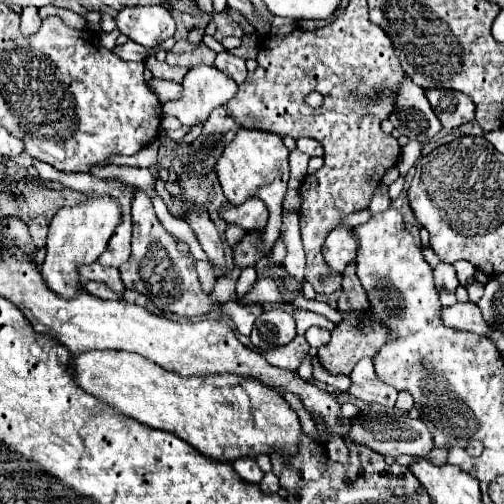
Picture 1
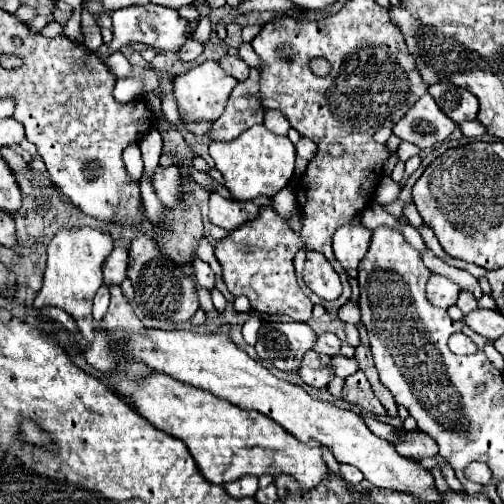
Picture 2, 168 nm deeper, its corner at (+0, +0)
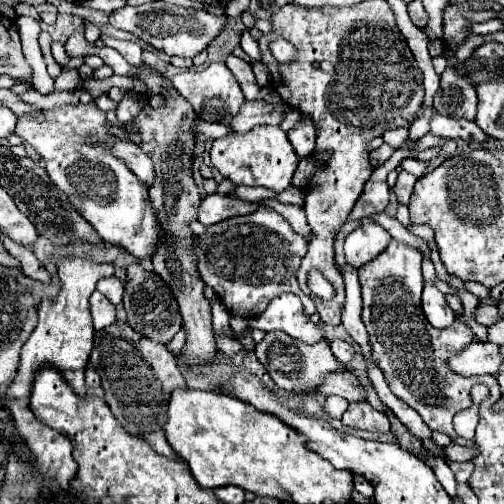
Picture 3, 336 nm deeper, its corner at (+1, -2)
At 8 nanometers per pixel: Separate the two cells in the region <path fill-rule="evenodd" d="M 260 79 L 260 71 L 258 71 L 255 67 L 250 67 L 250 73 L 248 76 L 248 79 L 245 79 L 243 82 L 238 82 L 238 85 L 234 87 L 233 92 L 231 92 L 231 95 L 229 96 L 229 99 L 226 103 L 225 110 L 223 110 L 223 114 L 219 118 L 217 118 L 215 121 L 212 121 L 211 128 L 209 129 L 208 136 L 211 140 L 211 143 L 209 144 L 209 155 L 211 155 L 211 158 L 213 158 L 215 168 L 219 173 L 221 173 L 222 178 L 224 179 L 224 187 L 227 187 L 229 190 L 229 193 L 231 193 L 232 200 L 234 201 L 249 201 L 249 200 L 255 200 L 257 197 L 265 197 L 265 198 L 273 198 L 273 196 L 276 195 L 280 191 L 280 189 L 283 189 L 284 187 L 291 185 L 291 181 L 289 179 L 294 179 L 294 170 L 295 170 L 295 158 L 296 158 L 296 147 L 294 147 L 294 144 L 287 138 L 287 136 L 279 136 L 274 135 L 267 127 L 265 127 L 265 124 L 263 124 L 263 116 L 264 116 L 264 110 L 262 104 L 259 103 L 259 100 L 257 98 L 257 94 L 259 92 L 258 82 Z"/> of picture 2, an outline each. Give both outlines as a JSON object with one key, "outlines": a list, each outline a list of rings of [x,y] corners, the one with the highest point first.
{"outlines":[[[[250,67],[248,79],[234,87],[223,114],[212,121],[208,132],[211,142],[232,141],[253,125],[263,124],[264,110],[257,98],[259,79],[260,71]]],[[[265,124],[253,125],[232,141],[212,141],[208,151],[234,201],[273,198],[280,189],[291,185],[289,179],[295,176],[296,147],[287,136],[274,135]]]]}

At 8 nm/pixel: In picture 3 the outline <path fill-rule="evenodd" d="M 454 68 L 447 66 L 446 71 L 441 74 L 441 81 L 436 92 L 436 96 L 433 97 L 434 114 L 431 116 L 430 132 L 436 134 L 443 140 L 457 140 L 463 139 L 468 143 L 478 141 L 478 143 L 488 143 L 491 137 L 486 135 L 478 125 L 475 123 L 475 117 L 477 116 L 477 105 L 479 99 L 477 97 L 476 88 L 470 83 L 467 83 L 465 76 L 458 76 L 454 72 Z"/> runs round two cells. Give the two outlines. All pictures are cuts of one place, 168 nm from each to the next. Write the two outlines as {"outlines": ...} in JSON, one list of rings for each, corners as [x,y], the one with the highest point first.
{"outlines":[[[[447,66],[441,74],[438,91],[433,97],[433,108],[446,117],[475,121],[479,102],[476,88],[467,83],[465,76],[460,77],[454,71]]],[[[434,112],[431,116],[430,132],[436,134],[443,140],[457,140],[463,139],[468,143],[478,141],[478,143],[488,143],[491,137],[486,135],[475,121],[468,121],[467,119],[457,119],[453,117],[446,117],[441,113]]]]}

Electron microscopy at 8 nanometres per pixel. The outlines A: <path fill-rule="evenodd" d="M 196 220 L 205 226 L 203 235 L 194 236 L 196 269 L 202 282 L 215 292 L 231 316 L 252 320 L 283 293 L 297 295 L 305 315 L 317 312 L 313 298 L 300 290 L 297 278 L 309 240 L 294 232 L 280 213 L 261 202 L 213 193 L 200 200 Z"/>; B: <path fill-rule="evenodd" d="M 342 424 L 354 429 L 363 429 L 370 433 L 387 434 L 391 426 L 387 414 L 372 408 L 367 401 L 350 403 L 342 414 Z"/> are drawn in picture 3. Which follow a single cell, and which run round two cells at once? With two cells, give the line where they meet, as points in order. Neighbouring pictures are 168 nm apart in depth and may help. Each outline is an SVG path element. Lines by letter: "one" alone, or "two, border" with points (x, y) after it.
A: two, border (261, 206), (247, 214), (231, 216), (205, 226)
B: one

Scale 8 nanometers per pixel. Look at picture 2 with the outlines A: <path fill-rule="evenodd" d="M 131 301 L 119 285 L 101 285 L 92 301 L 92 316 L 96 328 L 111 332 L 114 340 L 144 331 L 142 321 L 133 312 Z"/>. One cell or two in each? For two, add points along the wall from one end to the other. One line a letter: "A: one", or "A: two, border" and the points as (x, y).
A: two, border (108, 286), (108, 307), (106, 312), (96, 322)

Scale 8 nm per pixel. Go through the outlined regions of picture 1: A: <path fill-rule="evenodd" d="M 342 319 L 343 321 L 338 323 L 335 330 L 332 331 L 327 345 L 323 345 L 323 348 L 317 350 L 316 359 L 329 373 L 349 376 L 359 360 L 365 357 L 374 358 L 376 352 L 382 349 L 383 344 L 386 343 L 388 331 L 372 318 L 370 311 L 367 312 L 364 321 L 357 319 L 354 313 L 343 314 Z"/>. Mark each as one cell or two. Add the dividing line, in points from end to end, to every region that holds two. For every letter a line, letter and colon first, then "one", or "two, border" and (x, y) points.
A: one

